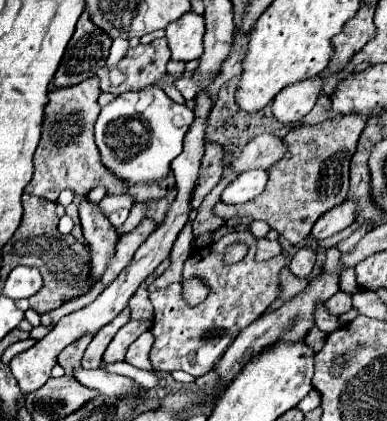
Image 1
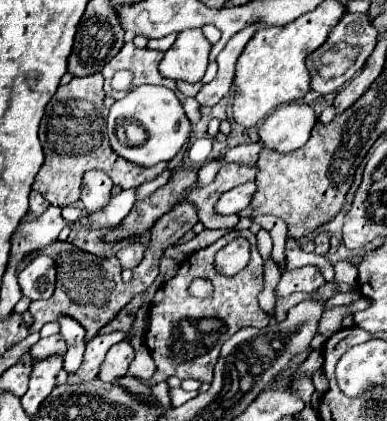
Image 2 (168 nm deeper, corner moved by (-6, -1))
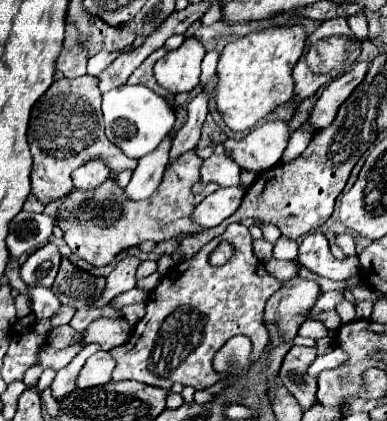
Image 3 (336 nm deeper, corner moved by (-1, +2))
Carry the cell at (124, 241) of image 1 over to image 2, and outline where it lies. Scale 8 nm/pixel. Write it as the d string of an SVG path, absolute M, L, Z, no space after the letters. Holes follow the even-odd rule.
M138 240L128 242L128 244L116 254L122 270L126 270L126 268L136 268L136 266L140 264L142 256L144 256L144 250L146 250L146 246L144 246L142 242L138 242Z

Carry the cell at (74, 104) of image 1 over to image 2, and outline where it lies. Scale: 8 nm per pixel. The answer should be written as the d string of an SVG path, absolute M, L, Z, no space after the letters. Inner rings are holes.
M92 74L84 78L72 78L70 84L60 86L56 96L46 106L46 114L40 122L40 142L44 148L44 164L34 178L32 190L38 190L54 206L70 206L80 200L82 176L88 170L104 170L116 186L122 190L136 188L148 180L154 180L168 168L168 162L162 162L152 168L134 166L128 160L120 158L108 144L106 122L102 120L108 114L108 108L102 104L102 74Z

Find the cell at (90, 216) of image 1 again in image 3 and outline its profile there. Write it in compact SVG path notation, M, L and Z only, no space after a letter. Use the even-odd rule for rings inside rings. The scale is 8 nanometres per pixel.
M89 161L85 165L81 165L77 171L73 171L73 183L77 189L95 189L97 185L101 185L103 181L107 181L109 177L109 169L105 167L105 163L101 161Z

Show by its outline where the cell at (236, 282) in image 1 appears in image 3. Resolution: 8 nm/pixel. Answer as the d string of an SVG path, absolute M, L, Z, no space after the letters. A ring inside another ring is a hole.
M233 223L223 235L207 243L193 259L175 265L151 291L145 321L141 319L135 325L127 343L109 351L117 361L113 381L135 379L167 391L175 383L191 385L197 391L207 389L221 381L221 375L213 369L215 353L239 333L251 339L251 363L257 363L269 343L263 309L267 299L281 287L281 281L267 273L263 261L255 257L251 243L253 237L249 229L241 223ZM223 241L231 243L233 255L225 265L213 267L209 263L209 255Z

